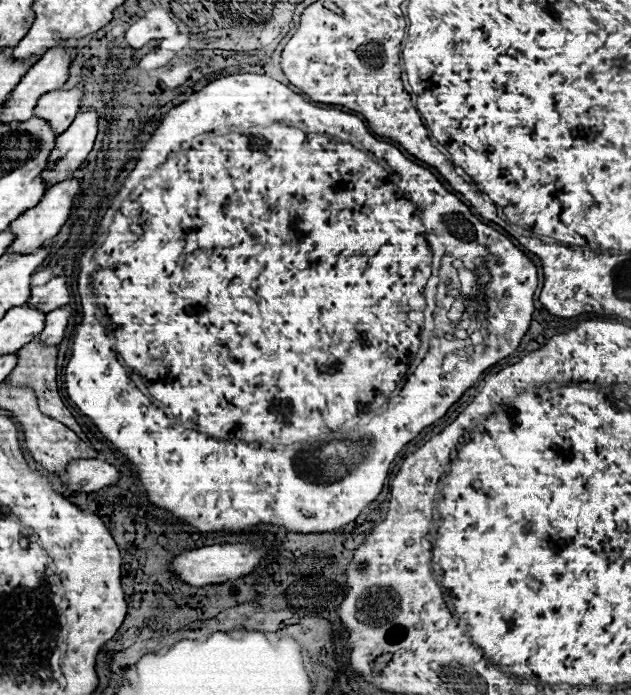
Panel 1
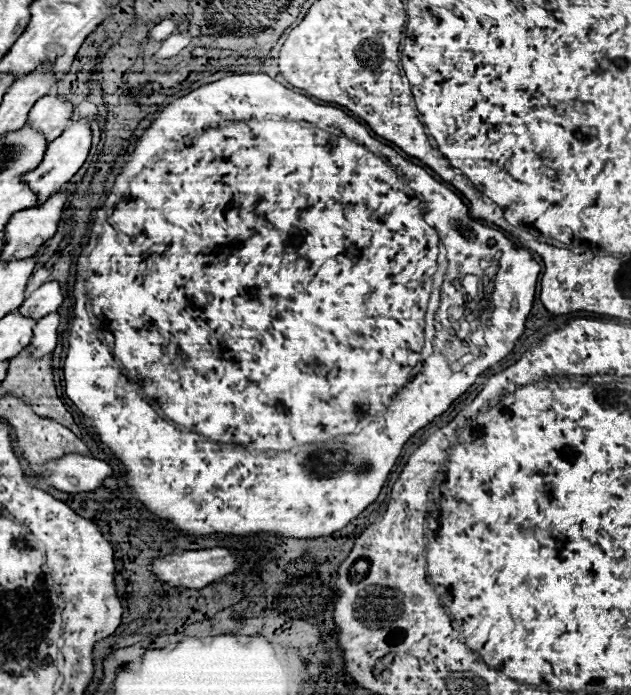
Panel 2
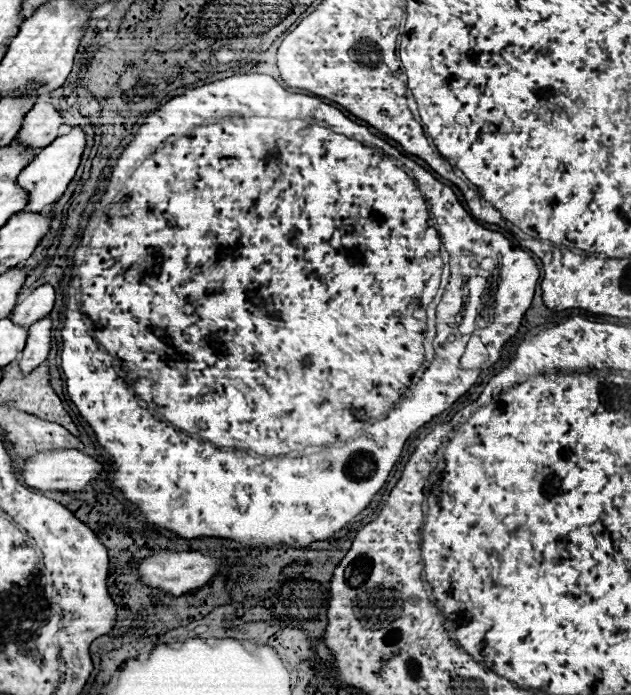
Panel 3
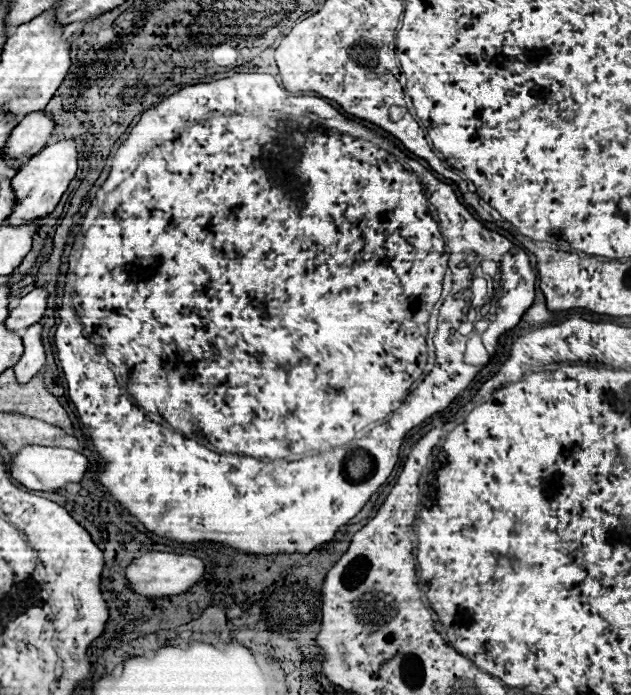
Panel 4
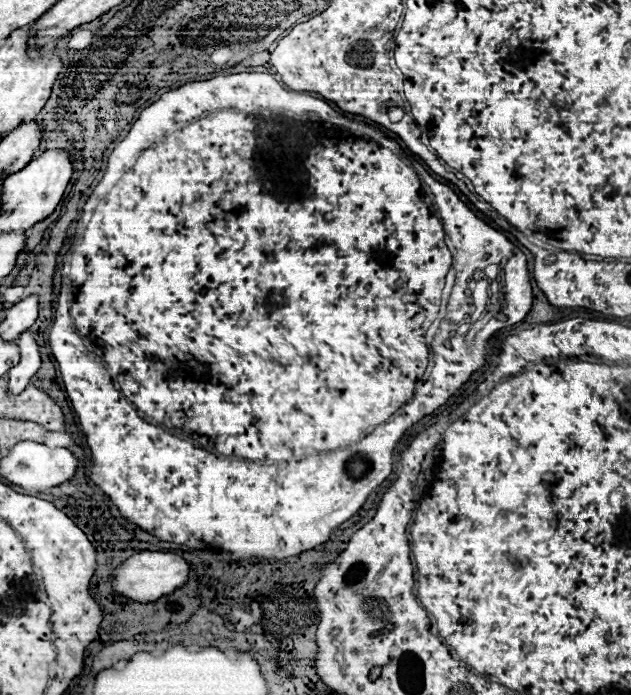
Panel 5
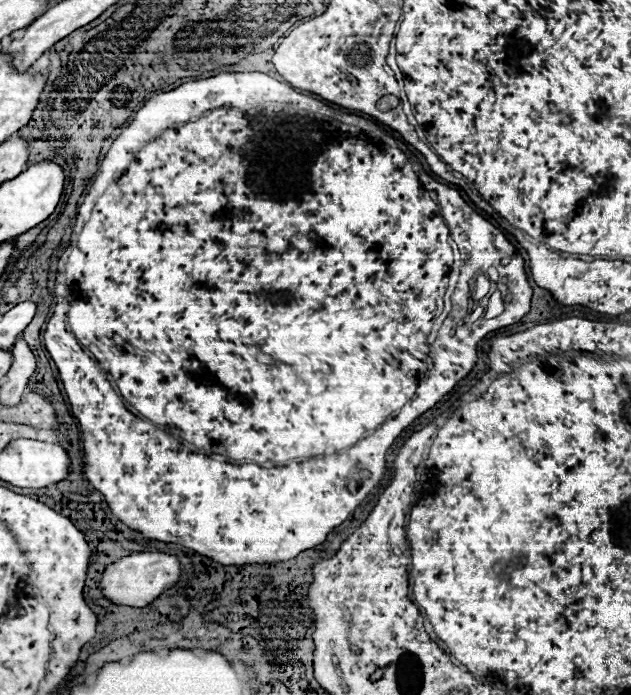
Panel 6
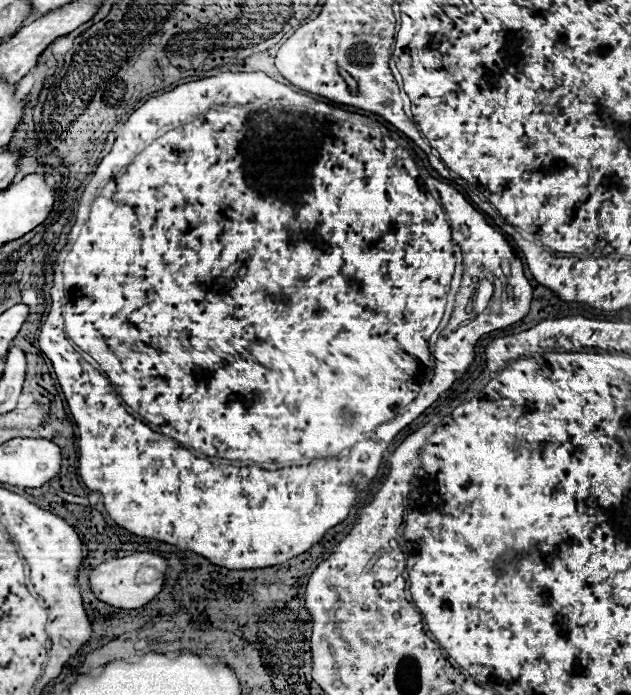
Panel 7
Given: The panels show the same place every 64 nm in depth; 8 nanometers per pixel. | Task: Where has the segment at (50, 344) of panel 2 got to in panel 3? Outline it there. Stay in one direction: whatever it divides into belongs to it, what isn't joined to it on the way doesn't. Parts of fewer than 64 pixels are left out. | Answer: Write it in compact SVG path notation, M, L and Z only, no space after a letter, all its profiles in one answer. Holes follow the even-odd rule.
M42 318L28 328L28 342L26 348L22 350L20 368L24 372L30 372L40 362L44 362L48 358L50 344L52 344L52 320Z

